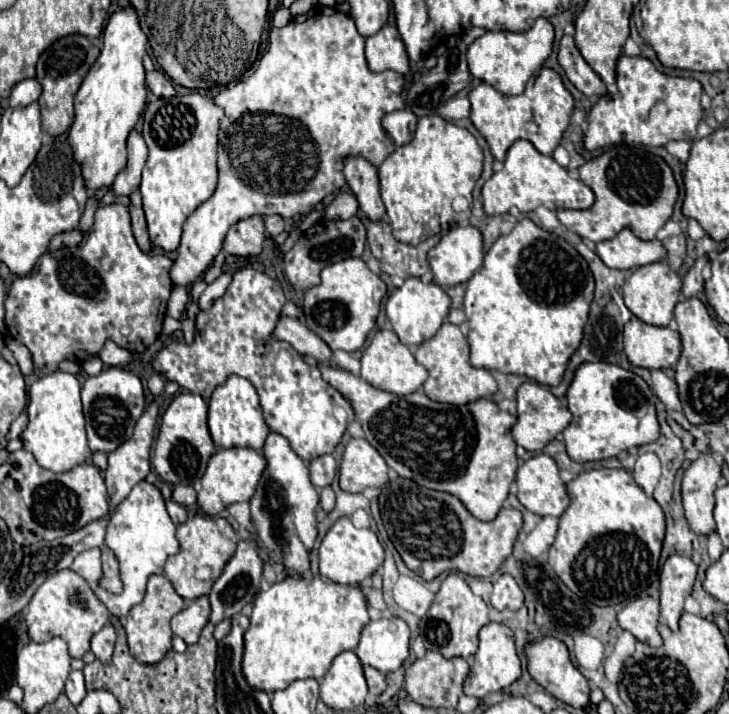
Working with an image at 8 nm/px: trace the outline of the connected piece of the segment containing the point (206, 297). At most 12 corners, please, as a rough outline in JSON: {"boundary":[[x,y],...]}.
{"boundary":[[223,272],[199,298],[201,310],[209,310],[225,294],[233,276]]}

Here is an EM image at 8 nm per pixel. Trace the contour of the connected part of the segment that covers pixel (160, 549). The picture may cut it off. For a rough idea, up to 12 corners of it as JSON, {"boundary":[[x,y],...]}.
{"boundary":[[139,482],[117,506],[105,544],[123,590],[101,588],[101,550],[71,568],[125,618],[149,576],[179,552],[161,490]]}

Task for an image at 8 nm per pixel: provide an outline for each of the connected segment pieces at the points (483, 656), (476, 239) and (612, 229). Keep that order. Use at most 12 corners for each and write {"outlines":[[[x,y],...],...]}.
{"outlines":[[[479,632],[465,694],[485,698],[521,676],[513,632]],[[473,226],[453,228],[427,256],[437,286],[465,284],[483,262]],[[643,146],[585,162],[587,210],[557,210],[595,244],[625,228],[653,240],[679,196],[671,168]]]}

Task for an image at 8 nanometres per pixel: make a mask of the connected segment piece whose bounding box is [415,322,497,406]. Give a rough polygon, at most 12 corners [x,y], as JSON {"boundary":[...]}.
{"boundary":[[443,322],[417,348],[423,390],[461,406],[491,398],[497,382],[473,368],[459,326]]}

